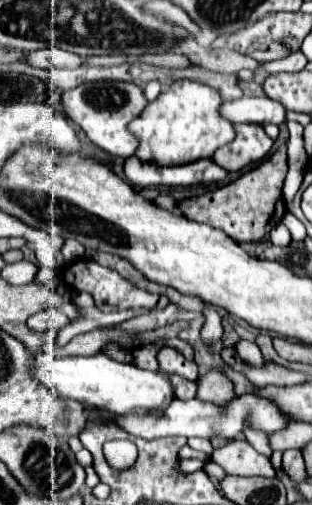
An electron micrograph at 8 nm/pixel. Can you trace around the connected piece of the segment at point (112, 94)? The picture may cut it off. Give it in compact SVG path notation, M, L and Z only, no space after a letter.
M89 82L81 84L73 90L63 92L61 104L65 114L81 126L81 130L87 134L87 138L103 148L105 152L121 158L129 158L137 150L137 138L127 130L127 124L137 118L143 108L147 106L147 100L143 96L143 90L129 82Z

